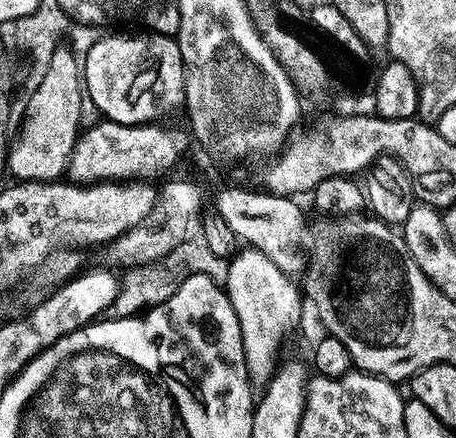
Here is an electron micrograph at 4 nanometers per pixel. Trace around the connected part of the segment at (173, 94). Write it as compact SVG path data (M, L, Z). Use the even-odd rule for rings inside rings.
M140 31L137 37L104 37L96 41L82 57L82 80L86 94L93 99L107 120L122 125L146 125L159 122L159 117L181 108L184 91L184 64L176 38L172 35Z

